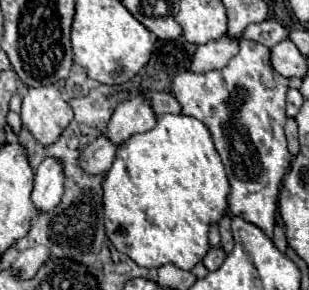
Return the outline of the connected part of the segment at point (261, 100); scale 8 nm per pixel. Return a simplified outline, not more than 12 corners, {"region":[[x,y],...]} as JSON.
{"region":[[243,40],[173,94],[225,164],[235,216],[273,236],[289,80]]}

